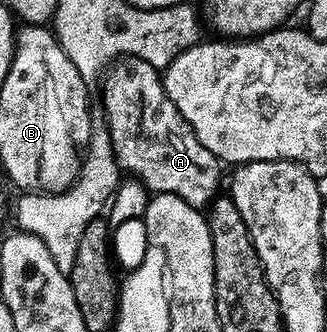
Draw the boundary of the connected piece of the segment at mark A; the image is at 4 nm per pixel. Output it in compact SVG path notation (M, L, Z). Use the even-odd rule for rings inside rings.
M125 56L103 73L103 84L104 89L100 92L100 100L104 103L105 121L103 120L103 123L112 133L114 154L121 173L139 180L149 193L174 194L190 206L201 210L207 209L213 197L221 191L221 161L217 160L214 154L210 154L210 150L206 150L206 146L202 146L202 142L198 142L198 138L192 127L186 122L186 118L182 118L182 114L178 114L178 106L174 106L174 102L170 102L164 89L161 73L157 68L150 66L150 62L146 62L142 58Z

